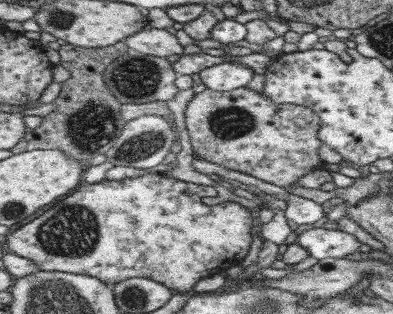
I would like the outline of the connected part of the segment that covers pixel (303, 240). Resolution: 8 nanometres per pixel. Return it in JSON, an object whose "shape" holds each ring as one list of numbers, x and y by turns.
{"shape":[[323,227,309,229,300,235,295,235,292,241,301,245,310,254,310,257,317,260,345,258,359,251,362,245,362,242,349,233]]}

